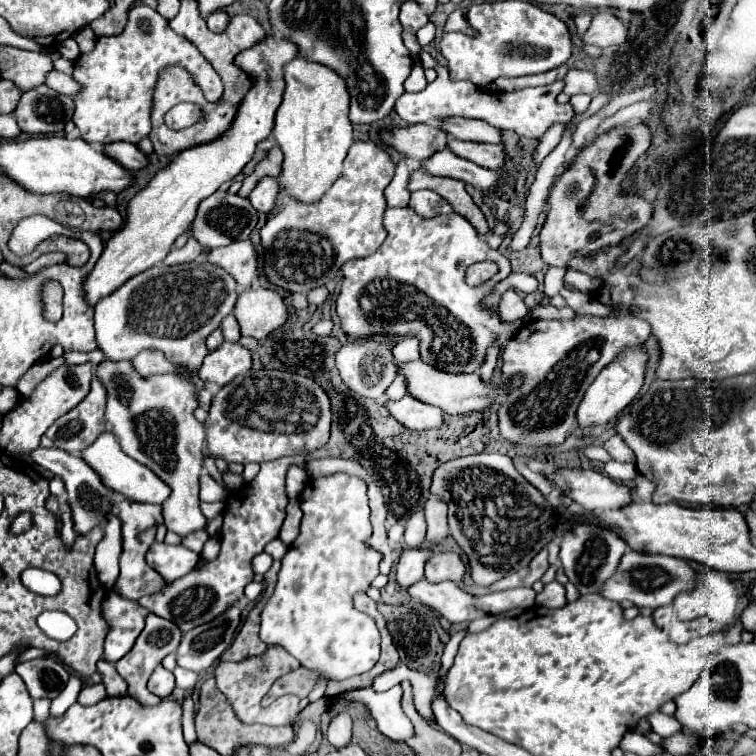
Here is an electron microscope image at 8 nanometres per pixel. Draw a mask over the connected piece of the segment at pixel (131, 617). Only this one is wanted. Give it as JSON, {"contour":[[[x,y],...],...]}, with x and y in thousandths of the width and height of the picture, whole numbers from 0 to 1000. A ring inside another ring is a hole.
{"contour":[[[149,782],[142,784],[136,795],[136,815],[147,828],[138,849],[136,868],[142,876],[155,876],[176,857],[194,812],[181,796],[163,792]]]}

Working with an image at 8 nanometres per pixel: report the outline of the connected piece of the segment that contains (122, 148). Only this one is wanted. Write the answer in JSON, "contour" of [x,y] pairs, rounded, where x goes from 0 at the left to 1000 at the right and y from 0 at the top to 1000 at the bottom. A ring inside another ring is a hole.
{"contour":[[[149,188],[144,193],[136,193],[136,201],[144,209],[152,209],[152,214],[157,214],[168,225],[184,225],[194,220],[194,206],[184,201],[179,190],[171,190],[171,188]]]}

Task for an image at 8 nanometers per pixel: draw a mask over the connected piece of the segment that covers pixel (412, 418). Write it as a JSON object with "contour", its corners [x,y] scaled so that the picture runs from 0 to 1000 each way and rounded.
{"contour":[[[541,521],[525,532],[512,532],[512,540],[533,563],[544,569],[573,569],[586,563],[586,545],[578,537],[560,534]]]}

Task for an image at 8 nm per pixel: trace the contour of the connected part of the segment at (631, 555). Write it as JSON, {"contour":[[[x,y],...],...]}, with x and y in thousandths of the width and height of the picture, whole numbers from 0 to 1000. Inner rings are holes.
{"contour":[[[829,728],[829,733],[821,738],[821,746],[816,751],[816,759],[800,770],[800,778],[795,788],[813,794],[813,796],[835,796],[845,804],[872,804],[890,796],[890,791],[901,783],[919,780],[922,772],[922,757],[898,738],[885,735],[869,735],[869,733],[845,733],[837,728]]]}

